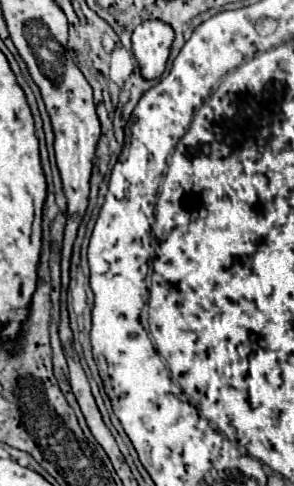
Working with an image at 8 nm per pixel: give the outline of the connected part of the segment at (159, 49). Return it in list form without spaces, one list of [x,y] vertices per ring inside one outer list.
[[[142,21],[134,29],[132,53],[138,59],[142,77],[156,79],[164,73],[172,41],[174,31],[164,21]]]

